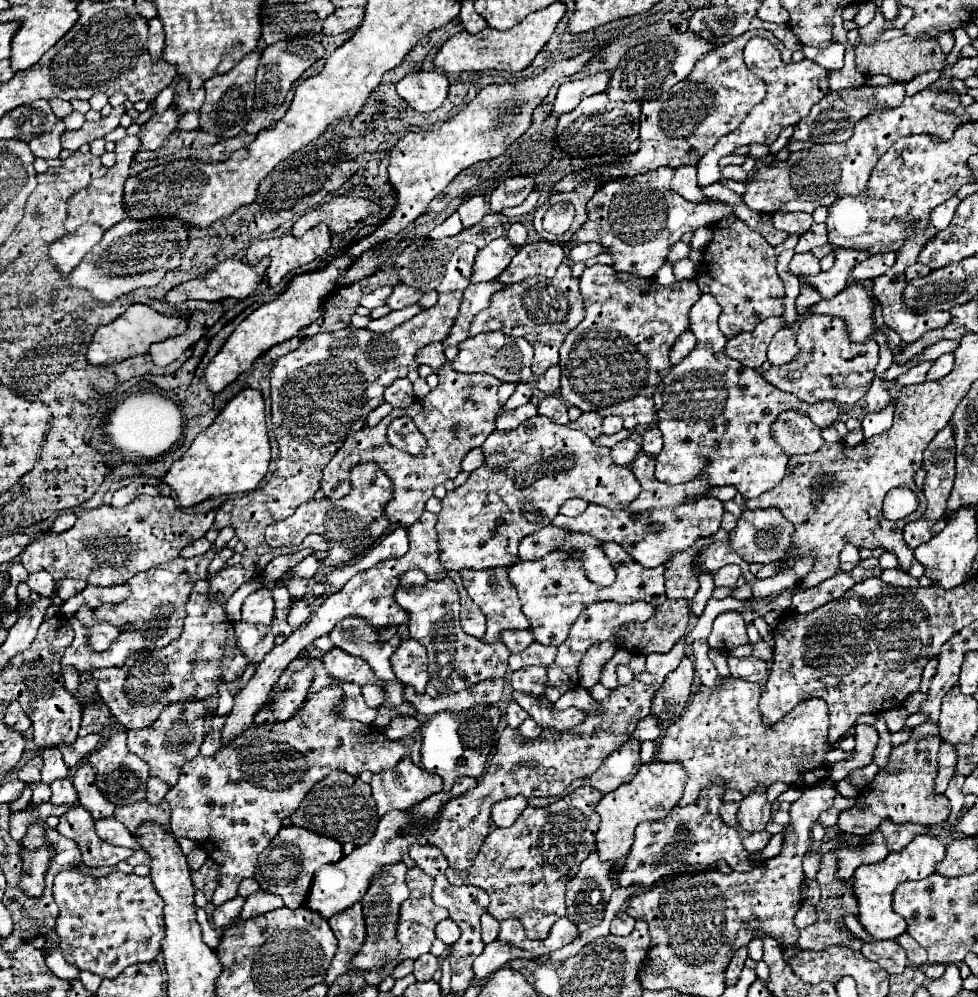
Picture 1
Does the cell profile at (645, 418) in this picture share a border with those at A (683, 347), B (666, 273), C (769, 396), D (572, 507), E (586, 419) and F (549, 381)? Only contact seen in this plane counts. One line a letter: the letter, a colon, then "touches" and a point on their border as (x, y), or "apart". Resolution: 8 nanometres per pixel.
A: touches (673, 344)
B: touches (664, 284)
C: touches (655, 390)
D: apart
E: touches (594, 412)
F: touches (559, 376)

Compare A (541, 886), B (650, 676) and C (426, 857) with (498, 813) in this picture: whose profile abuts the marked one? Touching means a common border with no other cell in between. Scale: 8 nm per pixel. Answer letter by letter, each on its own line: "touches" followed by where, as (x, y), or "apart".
A: touches (513, 822)
B: touches (501, 800)
C: apart

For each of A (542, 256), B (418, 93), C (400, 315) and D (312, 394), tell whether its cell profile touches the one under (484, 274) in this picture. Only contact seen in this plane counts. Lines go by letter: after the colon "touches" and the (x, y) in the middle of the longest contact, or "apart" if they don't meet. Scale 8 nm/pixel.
A: touches (508, 263)
B: apart
C: apart
D: touches (473, 266)

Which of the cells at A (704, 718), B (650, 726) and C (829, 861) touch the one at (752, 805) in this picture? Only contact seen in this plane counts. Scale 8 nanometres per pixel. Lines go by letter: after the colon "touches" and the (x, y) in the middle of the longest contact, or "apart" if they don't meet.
A: touches (756, 789)
B: apart
C: apart

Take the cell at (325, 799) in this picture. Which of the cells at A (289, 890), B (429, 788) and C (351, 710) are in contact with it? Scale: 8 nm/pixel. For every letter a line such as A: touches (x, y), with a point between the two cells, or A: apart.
A: touches (314, 832)
B: touches (374, 801)
C: apart

